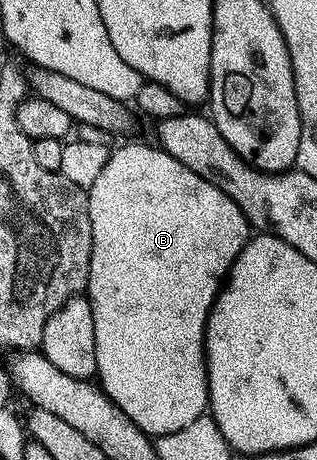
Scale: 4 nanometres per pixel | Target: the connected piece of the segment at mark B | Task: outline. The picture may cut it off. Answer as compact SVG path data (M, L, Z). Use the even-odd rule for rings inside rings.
M127 143L124 147L117 147L111 151L105 169L101 169L97 181L93 181L93 185L87 191L89 221L93 225L93 249L85 295L90 299L93 309L93 329L97 345L97 383L125 413L125 417L132 419L146 435L158 437L177 433L177 429L185 429L185 425L193 425L193 421L197 421L208 410L207 353L205 350L207 318L211 312L211 306L219 297L220 288L228 276L228 271L231 270L235 259L248 243L249 224L245 213L224 191L217 190L212 183L204 183L200 175L176 163L169 152L155 145L150 147L147 143Z

